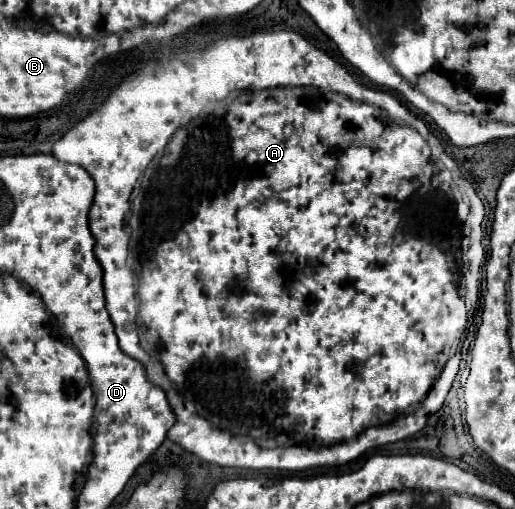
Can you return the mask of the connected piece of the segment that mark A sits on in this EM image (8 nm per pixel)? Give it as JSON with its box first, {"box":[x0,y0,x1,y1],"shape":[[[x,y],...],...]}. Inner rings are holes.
{"box":[52,31,484,471],"shape":[[[270,31],[270,33],[254,33],[254,35],[250,35],[250,37],[230,37],[230,39],[220,39],[220,41],[212,43],[210,47],[206,47],[204,51],[190,53],[190,55],[186,55],[184,59],[172,59],[172,61],[168,61],[168,63],[156,63],[156,61],[142,63],[134,75],[126,77],[126,79],[124,79],[124,81],[110,93],[110,97],[106,99],[106,103],[104,103],[98,111],[90,113],[84,121],[80,121],[76,127],[72,127],[72,129],[70,129],[60,141],[56,141],[54,147],[52,147],[52,155],[54,155],[56,159],[60,159],[60,161],[64,161],[64,163],[76,163],[76,165],[84,167],[84,169],[92,175],[92,179],[94,179],[94,183],[96,183],[96,195],[94,195],[94,203],[92,203],[92,209],[90,209],[90,231],[92,231],[92,235],[94,235],[94,239],[96,239],[94,253],[96,253],[96,257],[98,257],[98,261],[100,261],[100,265],[102,265],[102,269],[104,269],[106,309],[108,309],[108,313],[110,313],[110,317],[112,317],[112,323],[114,323],[114,327],[116,327],[116,335],[118,335],[118,339],[120,339],[120,347],[122,347],[122,351],[124,351],[126,355],[138,359],[138,361],[146,367],[146,371],[148,371],[148,379],[152,379],[152,383],[160,385],[160,387],[166,391],[168,401],[170,401],[170,405],[172,405],[172,409],[174,409],[174,413],[176,413],[176,419],[178,419],[178,421],[172,425],[172,429],[168,431],[168,439],[172,439],[174,443],[182,445],[186,451],[198,455],[200,459],[204,459],[204,461],[208,461],[208,463],[216,463],[216,465],[220,465],[220,467],[282,469],[282,471],[304,471],[304,469],[312,469],[312,467],[336,467],[336,465],[350,463],[350,461],[358,459],[360,455],[364,455],[366,451],[370,451],[370,449],[374,449],[374,447],[380,447],[380,445],[386,445],[386,443],[394,443],[394,441],[400,441],[400,439],[406,439],[406,437],[412,437],[414,433],[418,433],[418,431],[426,425],[426,417],[432,415],[432,413],[436,413],[436,411],[442,407],[442,403],[444,403],[444,399],[446,399],[446,395],[448,395],[448,391],[450,391],[450,385],[452,385],[452,381],[454,381],[454,377],[456,377],[456,373],[458,373],[460,357],[452,357],[452,359],[448,361],[448,351],[450,351],[450,345],[452,345],[452,341],[456,339],[458,331],[466,325],[466,307],[464,307],[464,299],[460,297],[460,285],[462,285],[462,277],[464,277],[462,271],[466,271],[464,265],[470,263],[470,257],[472,257],[474,253],[484,253],[482,243],[480,243],[480,241],[482,241],[482,227],[478,227],[478,225],[480,225],[480,223],[478,223],[480,217],[478,217],[478,215],[468,215],[468,205],[464,205],[464,201],[460,201],[460,205],[456,205],[456,201],[444,201],[444,197],[448,197],[448,193],[452,193],[452,173],[448,173],[448,164],[457,164],[457,160],[453,156],[456,155],[458,146],[454,145],[452,141],[448,139],[448,141],[445,140],[445,143],[441,140],[442,149],[440,149],[440,147],[438,147],[438,149],[432,149],[432,145],[428,145],[428,141],[430,141],[430,131],[426,129],[426,125],[424,125],[418,117],[414,117],[406,107],[402,107],[402,105],[398,103],[398,99],[393,95],[390,95],[390,93],[371,89],[360,83],[355,78],[354,74],[358,72],[362,75],[364,74],[349,61],[348,63],[353,67],[352,69],[344,68],[340,63],[336,63],[328,53],[324,53],[324,51],[318,49],[318,47],[314,47],[312,43],[308,43],[302,35],[298,35],[298,33],[294,33],[294,31]],[[302,85],[312,85],[312,87],[320,87],[320,89],[268,89],[268,87],[302,87]],[[250,87],[252,87],[252,89],[262,89],[262,91],[240,91],[240,93],[234,97],[234,101],[225,100],[230,91],[250,89]],[[182,125],[186,125],[188,129],[182,129],[182,131],[176,135],[176,141],[172,143],[172,149],[174,149],[174,145],[178,145],[176,151],[180,151],[180,153],[176,153],[176,157],[162,157],[162,159],[154,165],[152,175],[146,177],[146,179],[140,183],[138,193],[136,193],[136,197],[134,197],[134,201],[132,201],[132,209],[130,209],[130,193],[132,193],[132,189],[134,189],[134,183],[136,183],[138,177],[144,173],[144,169],[148,167],[148,163],[150,163],[158,153],[164,151],[164,147],[168,145],[168,141],[170,141],[170,137],[174,135],[174,131],[176,131],[178,127],[182,127]],[[128,211],[130,211],[130,217],[128,217],[130,245],[128,245],[128,235],[126,235],[126,231],[124,231],[124,215],[126,215]],[[134,271],[136,271],[138,281],[140,281],[140,287],[138,287],[138,297],[140,297],[140,325],[142,325],[146,331],[150,331],[152,335],[156,335],[156,341],[158,341],[158,343],[162,343],[164,349],[162,349],[160,361],[162,361],[164,367],[158,363],[158,359],[156,359],[154,355],[150,355],[150,353],[140,345],[140,337],[138,337],[138,333],[136,333],[136,329],[138,329],[138,327],[136,327],[138,299],[136,299],[136,275],[134,275]],[[176,389],[180,391],[180,395],[182,395],[186,401],[190,399],[190,401],[196,405],[196,411],[198,411],[202,417],[198,417],[196,413],[188,413],[188,411],[186,411],[184,401],[182,401],[182,397],[178,395]],[[420,401],[422,401],[422,409],[416,409],[416,413],[412,413],[412,415],[404,415],[408,407],[414,407],[414,405],[418,405]],[[250,439],[254,439],[254,441],[256,441],[258,445],[262,445],[262,447],[266,447],[266,445],[288,445],[288,443],[292,443],[292,447],[262,449],[262,447],[258,447],[258,445],[256,445],[254,441],[250,441]],[[294,443],[320,443],[320,445],[332,445],[332,447],[312,449],[312,447],[294,445]]]}

